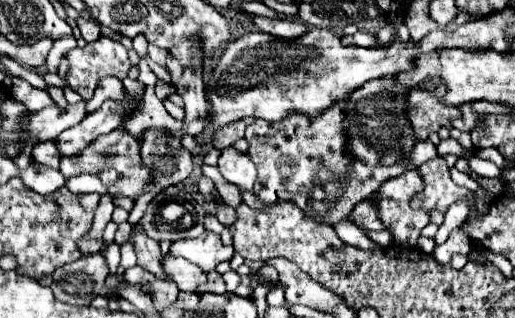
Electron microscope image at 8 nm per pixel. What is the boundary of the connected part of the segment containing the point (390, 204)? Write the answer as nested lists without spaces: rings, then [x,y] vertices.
[[[415,170],[403,172],[379,186],[379,200],[375,204],[383,226],[395,238],[395,246],[417,248],[419,232],[429,224],[427,212],[413,212],[409,208],[409,200],[417,190],[421,190],[421,178]]]

